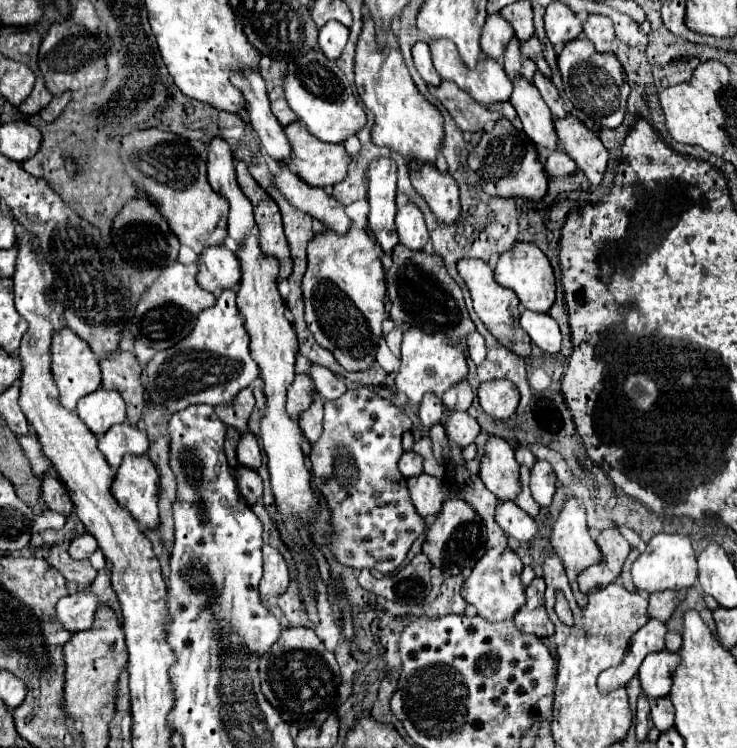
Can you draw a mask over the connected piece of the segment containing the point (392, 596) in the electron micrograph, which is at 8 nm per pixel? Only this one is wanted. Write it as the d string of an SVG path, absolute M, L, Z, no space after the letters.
M420 556L414 558L404 570L398 570L390 576L376 580L368 570L362 570L358 580L360 586L376 596L382 596L392 602L414 602L422 604L430 594L430 562L422 562Z

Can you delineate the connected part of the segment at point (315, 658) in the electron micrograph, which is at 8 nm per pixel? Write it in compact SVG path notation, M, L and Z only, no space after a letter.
M284 628L276 644L264 656L260 656L258 670L262 694L272 706L280 710L282 718L294 728L304 728L310 724L322 726L324 718L328 718L332 708L338 708L338 686L342 682L340 670L334 654L326 650L326 646L312 628Z

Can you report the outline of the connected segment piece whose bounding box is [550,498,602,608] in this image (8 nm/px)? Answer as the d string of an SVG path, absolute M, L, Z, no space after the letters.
M576 498L566 500L566 504L564 504L564 508L562 508L558 520L556 520L556 526L554 526L554 532L552 532L550 542L552 542L552 546L554 546L556 556L558 556L558 558L562 560L562 564L564 564L564 570L566 570L566 576L568 576L568 580L570 580L570 586L572 586L572 592L574 592L574 598L576 598L578 606L584 608L586 602L588 602L588 598L586 598L586 594L580 592L580 588L578 588L578 576L580 576L580 572L584 572L588 566L598 564L598 562L602 560L602 554L600 554L600 548L596 546L596 542L594 542L594 540L590 538L590 534L588 534L586 514L584 514L584 510L582 510L582 506L580 506L580 502L578 502Z

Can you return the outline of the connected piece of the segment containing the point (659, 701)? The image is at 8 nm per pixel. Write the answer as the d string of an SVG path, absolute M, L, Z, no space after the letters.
M668 696L650 700L650 714L654 720L654 726L662 732L674 726L674 714L672 714L672 702L668 702Z

